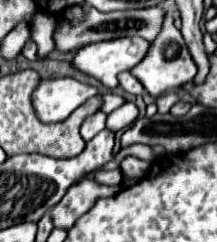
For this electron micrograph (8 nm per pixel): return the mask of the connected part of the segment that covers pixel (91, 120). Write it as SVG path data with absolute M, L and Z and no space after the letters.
M96 112L96 114L88 116L88 118L82 122L82 126L80 126L80 136L82 136L84 140L92 140L92 138L96 136L96 132L100 132L100 130L106 128L104 122L106 122L106 114L104 114L104 112Z

